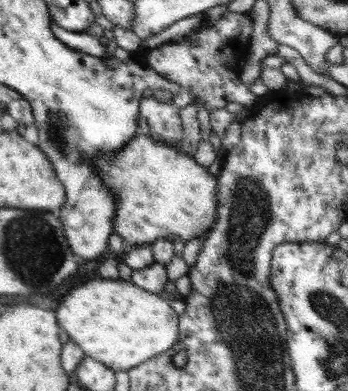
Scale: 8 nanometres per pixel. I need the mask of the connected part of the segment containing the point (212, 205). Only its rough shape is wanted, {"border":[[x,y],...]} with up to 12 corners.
{"border":[[140,134],[94,157],[125,249],[206,238],[217,178]]}

